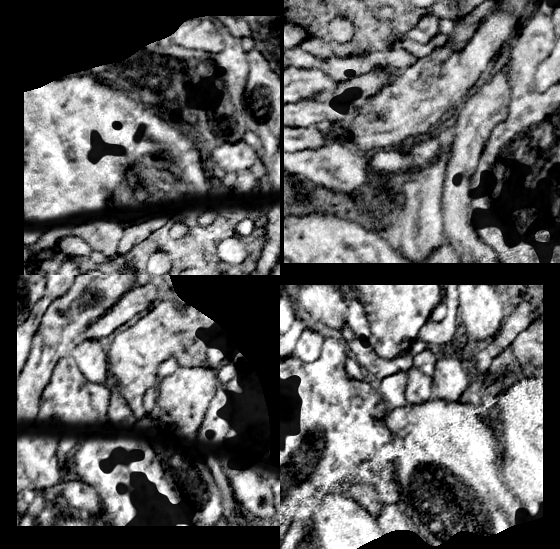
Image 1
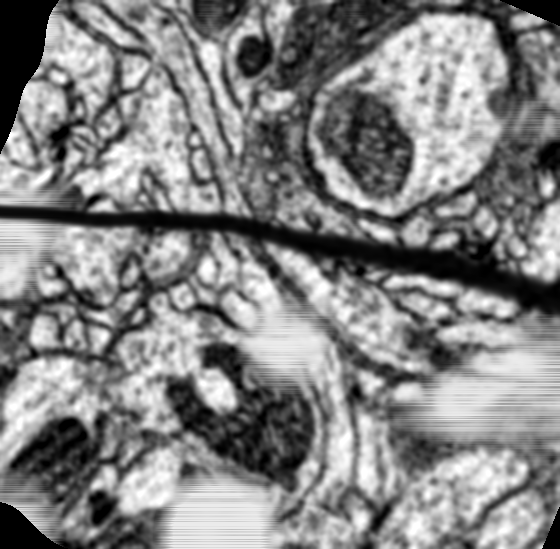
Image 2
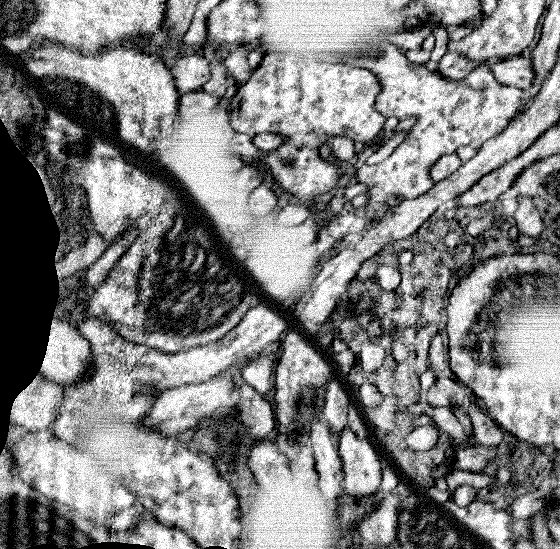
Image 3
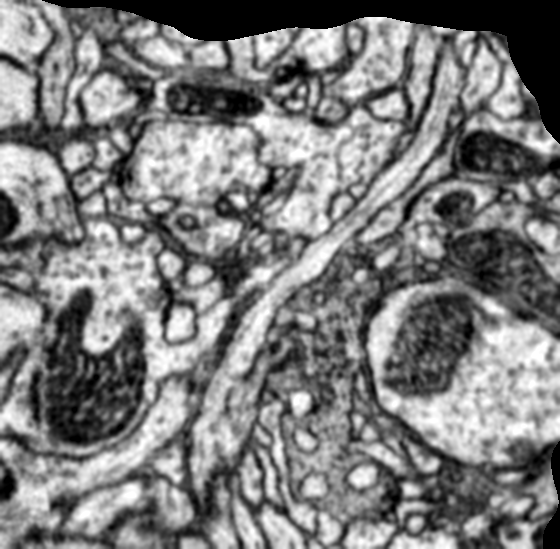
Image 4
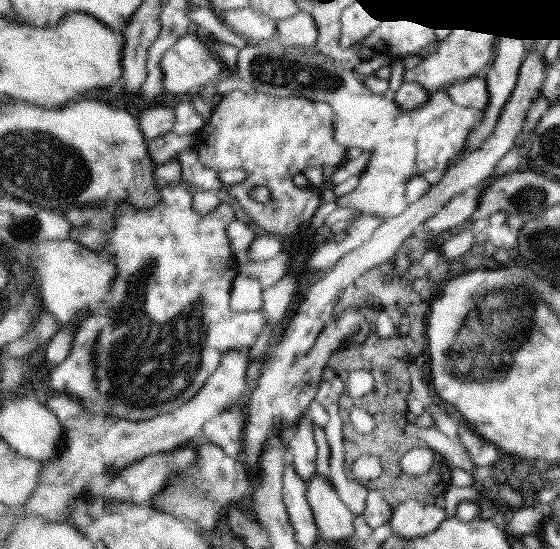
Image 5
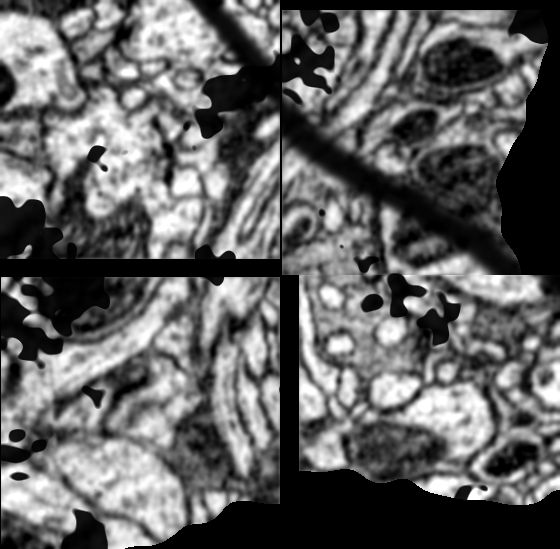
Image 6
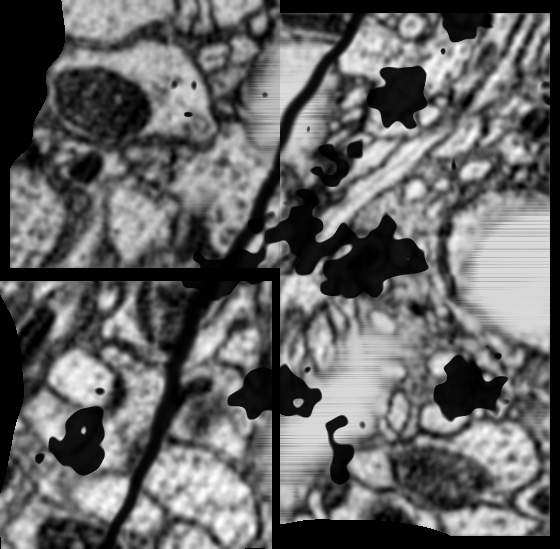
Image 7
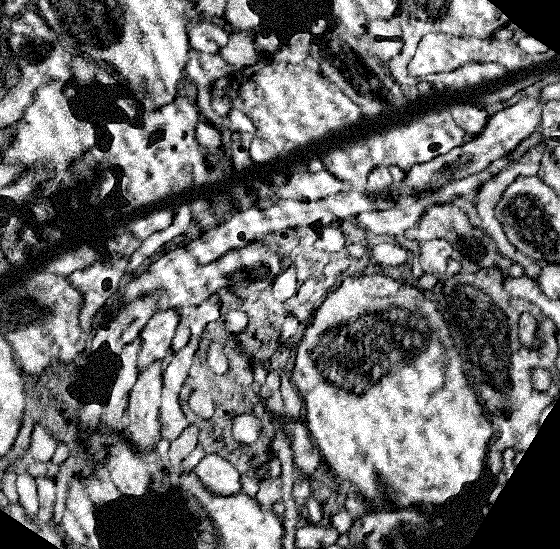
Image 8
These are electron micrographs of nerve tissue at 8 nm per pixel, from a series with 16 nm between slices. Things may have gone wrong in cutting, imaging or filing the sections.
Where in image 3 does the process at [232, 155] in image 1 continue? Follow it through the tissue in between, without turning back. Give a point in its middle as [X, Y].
[528, 217]

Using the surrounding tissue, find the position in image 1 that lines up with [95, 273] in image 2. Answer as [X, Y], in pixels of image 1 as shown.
[393, 321]

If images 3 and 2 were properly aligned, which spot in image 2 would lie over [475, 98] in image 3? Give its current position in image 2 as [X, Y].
[145, 116]

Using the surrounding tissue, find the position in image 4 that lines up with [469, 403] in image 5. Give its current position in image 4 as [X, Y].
[411, 414]

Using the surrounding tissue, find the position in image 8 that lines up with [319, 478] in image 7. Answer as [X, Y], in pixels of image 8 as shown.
[80, 455]

